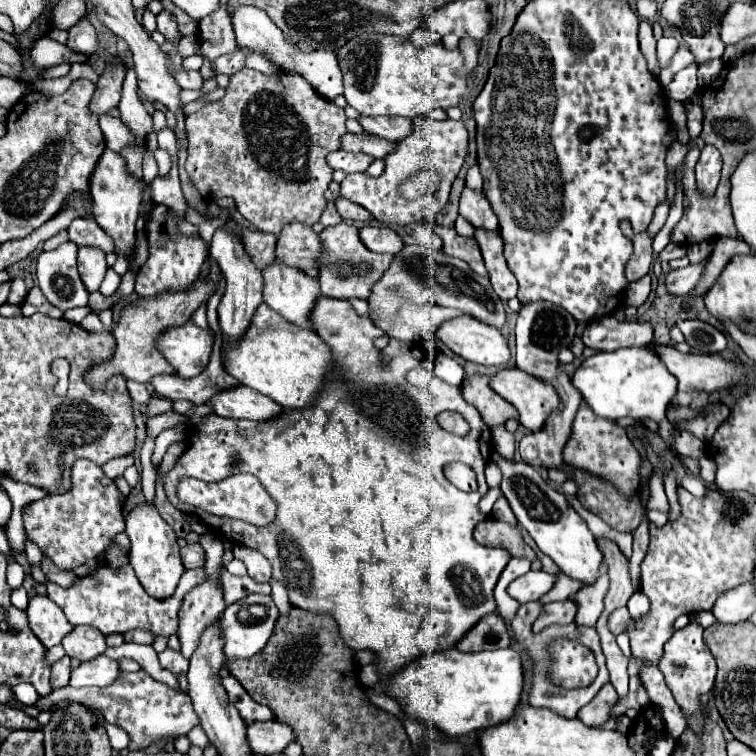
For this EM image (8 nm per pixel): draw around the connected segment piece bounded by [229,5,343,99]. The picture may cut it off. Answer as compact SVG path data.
M239 5L239 9L235 9L235 13L229 13L229 15L231 15L233 31L235 31L235 37L237 37L239 45L251 47L251 49L255 49L255 51L259 51L263 55L271 55L271 61L277 67L297 71L325 99L333 99L335 95L343 93L341 69L339 69L337 55L333 51L301 51L299 45L295 45L289 39L285 39L283 31L267 17L267 13L263 13L263 9L255 9L251 5Z

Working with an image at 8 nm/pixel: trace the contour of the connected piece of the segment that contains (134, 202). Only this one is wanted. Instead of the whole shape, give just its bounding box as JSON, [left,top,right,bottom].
[91,149,145,257]

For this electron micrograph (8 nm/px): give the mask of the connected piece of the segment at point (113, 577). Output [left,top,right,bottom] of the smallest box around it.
[45,545,207,637]

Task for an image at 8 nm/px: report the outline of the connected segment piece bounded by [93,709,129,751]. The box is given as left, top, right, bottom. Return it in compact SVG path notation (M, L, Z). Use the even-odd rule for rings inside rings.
M93 709L93 713L97 713L97 717L103 721L103 727L105 727L107 733L109 733L109 739L111 739L111 747L113 747L113 749L119 749L119 751L121 751L121 749L129 747L129 737L125 735L125 731L121 731L119 727L107 723L107 721L101 717L101 713L99 713L97 709Z

